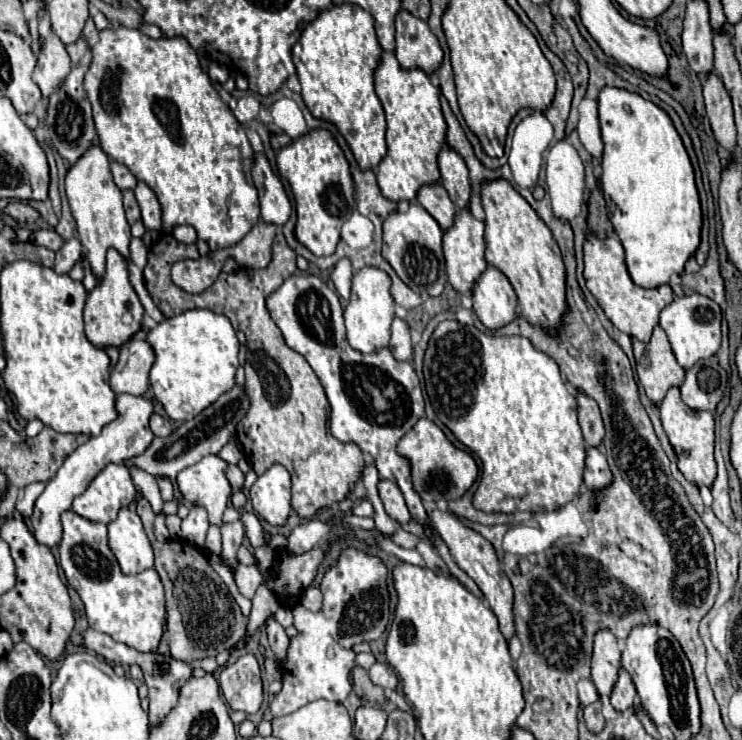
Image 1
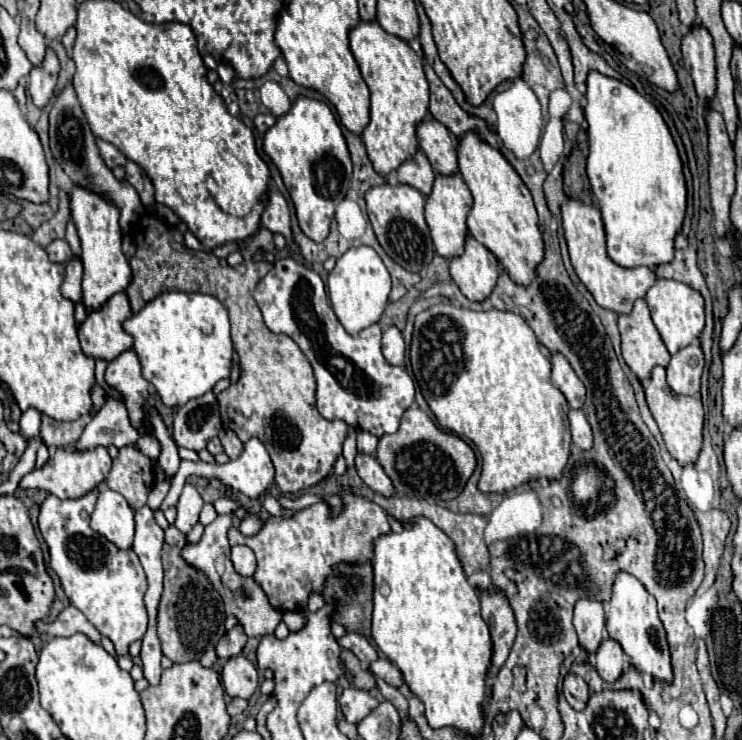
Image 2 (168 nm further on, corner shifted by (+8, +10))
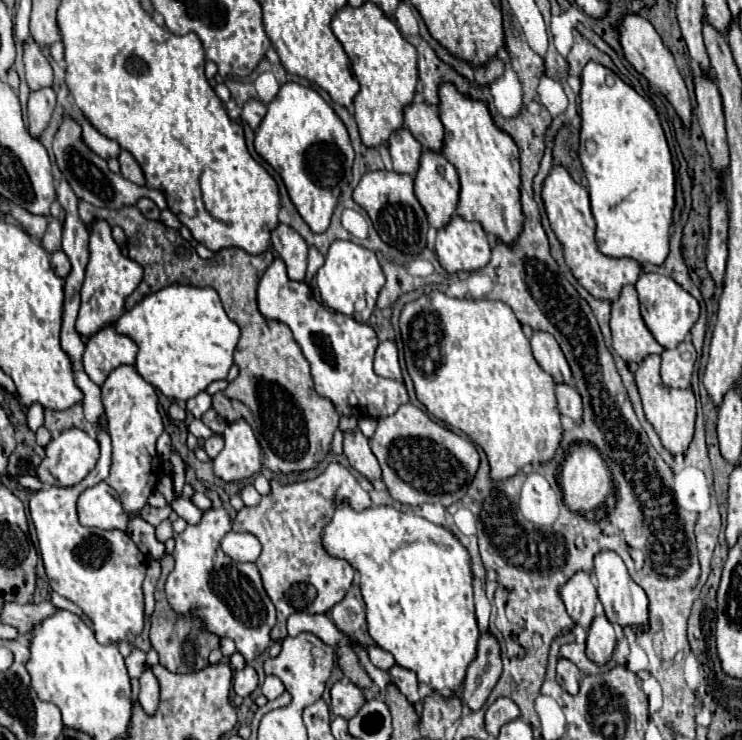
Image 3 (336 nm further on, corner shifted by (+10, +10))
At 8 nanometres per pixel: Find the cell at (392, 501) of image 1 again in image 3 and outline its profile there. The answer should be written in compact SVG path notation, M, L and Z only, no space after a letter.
M356 431L356 433L344 433L344 455L348 457L350 465L364 475L368 481L380 481L382 471L378 465L378 459L374 457L368 439Z

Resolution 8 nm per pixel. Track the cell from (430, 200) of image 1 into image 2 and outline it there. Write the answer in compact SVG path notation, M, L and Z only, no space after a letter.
M416 149L416 153L408 161L404 161L396 171L398 171L398 183L408 183L424 195L432 191L434 171L428 157L420 149Z

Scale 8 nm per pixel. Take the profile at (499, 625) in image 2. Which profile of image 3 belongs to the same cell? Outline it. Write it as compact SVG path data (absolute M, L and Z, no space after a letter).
M484 631L480 637L476 661L472 661L466 673L466 681L462 687L462 701L472 711L480 709L488 699L492 687L500 679L500 673L502 673L500 643L490 631Z

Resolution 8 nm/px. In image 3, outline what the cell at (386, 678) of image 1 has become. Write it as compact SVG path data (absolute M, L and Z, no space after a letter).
M392 667L388 669L390 677L392 677L392 683L400 689L402 695L408 697L410 703L416 703L420 701L420 695L418 695L418 681L416 681L416 675L404 667Z

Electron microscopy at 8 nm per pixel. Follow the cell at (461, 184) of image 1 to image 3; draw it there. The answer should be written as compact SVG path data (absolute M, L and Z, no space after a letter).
M412 103L404 109L404 127L420 141L424 151L444 151L444 127L438 107L428 103Z

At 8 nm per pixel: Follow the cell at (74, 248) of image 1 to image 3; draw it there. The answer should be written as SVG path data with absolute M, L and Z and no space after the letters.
M52 251L50 253L50 263L52 263L52 269L58 277L66 277L68 275L68 269L70 269L70 261L66 257L64 251Z

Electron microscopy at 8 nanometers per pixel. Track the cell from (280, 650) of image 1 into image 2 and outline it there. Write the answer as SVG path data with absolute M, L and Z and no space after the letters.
M218 515L204 529L204 535L200 537L198 543L186 543L182 547L182 559L190 567L206 573L212 589L224 601L226 615L228 617L236 617L236 621L242 627L242 631L246 633L246 637L266 637L266 635L272 635L276 625L282 621L282 613L268 603L266 593L262 591L262 587L252 577L240 577L238 571L234 569L234 565L230 561L230 545L228 545L228 537L226 537L230 527L232 527L232 515Z

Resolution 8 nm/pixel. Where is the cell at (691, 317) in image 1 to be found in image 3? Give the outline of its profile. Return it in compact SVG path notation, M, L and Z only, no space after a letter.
M644 273L636 283L636 291L640 297L644 323L654 335L654 339L664 349L674 349L678 343L682 343L700 317L700 303L688 291L684 291L672 277L658 275L658 273Z

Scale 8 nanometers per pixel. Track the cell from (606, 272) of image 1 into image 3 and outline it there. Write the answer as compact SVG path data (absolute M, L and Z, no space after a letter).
M554 167L550 171L550 175L544 181L542 199L544 199L544 207L546 207L546 213L548 213L550 225L556 233L558 241L562 243L566 265L572 269L572 275L576 277L576 281L592 297L612 303L620 297L620 291L622 291L624 285L636 285L638 277L642 275L640 263L634 261L634 259L612 259L612 257L606 257L598 251L596 241L594 241L596 221L592 217L588 191L582 185L578 185L568 175L568 171L564 167Z

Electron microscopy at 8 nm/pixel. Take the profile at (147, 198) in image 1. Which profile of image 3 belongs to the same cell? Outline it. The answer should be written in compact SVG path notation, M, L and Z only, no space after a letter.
M122 151L118 159L120 159L122 175L124 175L128 181L132 181L132 183L136 183L136 185L144 185L144 183L146 183L146 179L144 179L144 173L142 173L140 165L136 163L136 159L134 159L128 151Z

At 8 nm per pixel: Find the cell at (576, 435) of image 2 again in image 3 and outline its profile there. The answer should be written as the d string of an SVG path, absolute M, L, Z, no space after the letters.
M556 385L556 397L558 397L560 415L566 415L576 425L580 425L582 423L582 399L578 391L570 385Z

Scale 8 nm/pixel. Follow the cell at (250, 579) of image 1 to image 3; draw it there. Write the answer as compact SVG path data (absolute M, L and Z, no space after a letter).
M230 531L222 539L222 551L230 559L234 559L238 563L256 561L258 555L260 555L260 549L262 549L260 541L256 537L252 537L250 533L234 533L234 531Z

